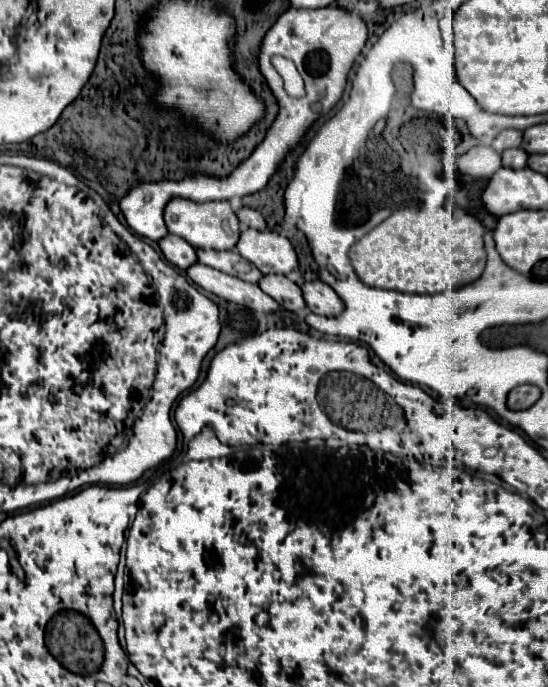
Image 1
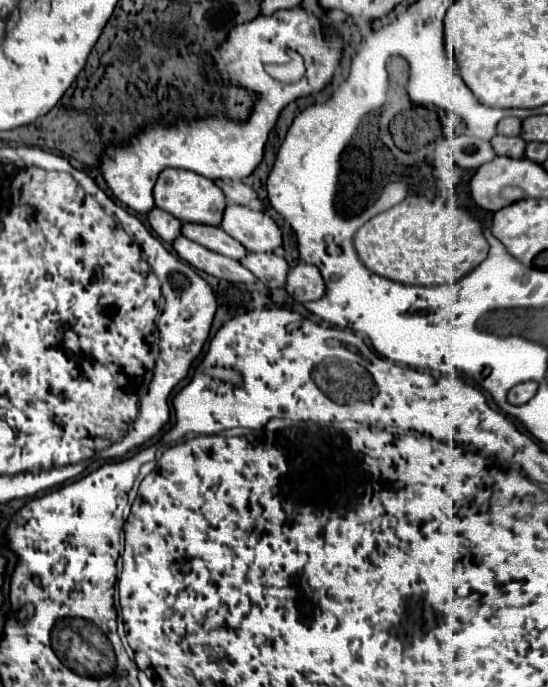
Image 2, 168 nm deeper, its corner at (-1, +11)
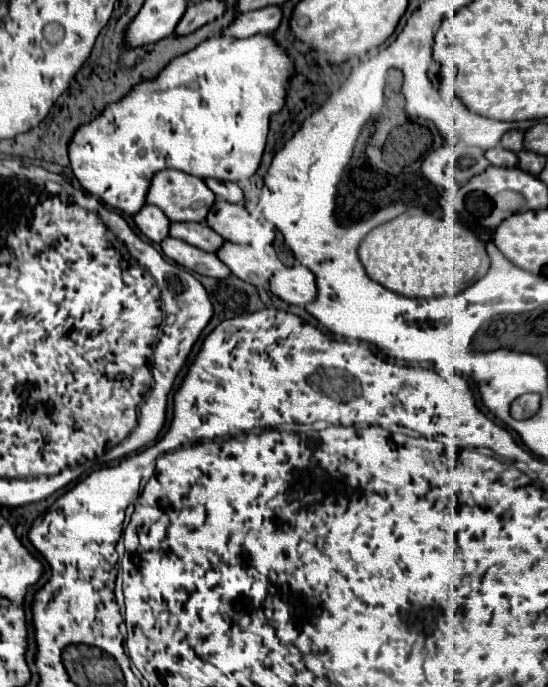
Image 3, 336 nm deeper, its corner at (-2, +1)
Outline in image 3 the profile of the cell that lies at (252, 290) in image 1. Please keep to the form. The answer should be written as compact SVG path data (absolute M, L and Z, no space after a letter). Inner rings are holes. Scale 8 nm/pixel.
M167 237L161 243L161 249L177 265L187 267L189 271L193 271L197 275L205 275L205 277L213 277L213 279L227 279L227 277L231 277L229 267L225 267L225 263L217 255L209 255L209 253L189 245L189 243L183 243L179 239Z

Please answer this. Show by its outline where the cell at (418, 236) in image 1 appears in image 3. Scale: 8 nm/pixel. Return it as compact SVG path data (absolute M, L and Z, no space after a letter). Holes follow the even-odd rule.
M419 207L375 227L359 245L359 261L373 281L403 297L451 297L489 269L485 243L469 227L433 217Z

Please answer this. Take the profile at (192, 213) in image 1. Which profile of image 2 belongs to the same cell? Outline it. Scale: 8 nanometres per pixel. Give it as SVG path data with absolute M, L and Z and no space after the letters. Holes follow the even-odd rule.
M166 169L160 173L156 185L154 185L154 203L172 213L182 223L204 223L204 225L220 225L220 217L224 213L224 193L220 187L214 185L214 181L208 181L206 177L200 177L198 173L192 173L188 169Z

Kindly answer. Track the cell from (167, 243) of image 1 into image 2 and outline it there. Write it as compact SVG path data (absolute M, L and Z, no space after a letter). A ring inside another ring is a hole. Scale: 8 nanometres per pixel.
M154 207L152 213L148 213L148 223L158 233L158 237L162 237L166 243L172 243L180 235L182 223L174 215L170 215L168 211L162 211L158 207Z

